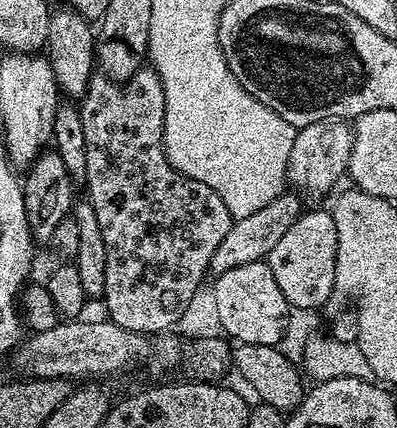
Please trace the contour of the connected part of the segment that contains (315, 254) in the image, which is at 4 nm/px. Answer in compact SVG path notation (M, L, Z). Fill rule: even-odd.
M330 209L311 210L300 214L299 219L281 236L280 242L265 260L273 268L281 293L288 307L299 310L315 310L330 300L335 289L335 265L337 264L337 224L333 224Z

